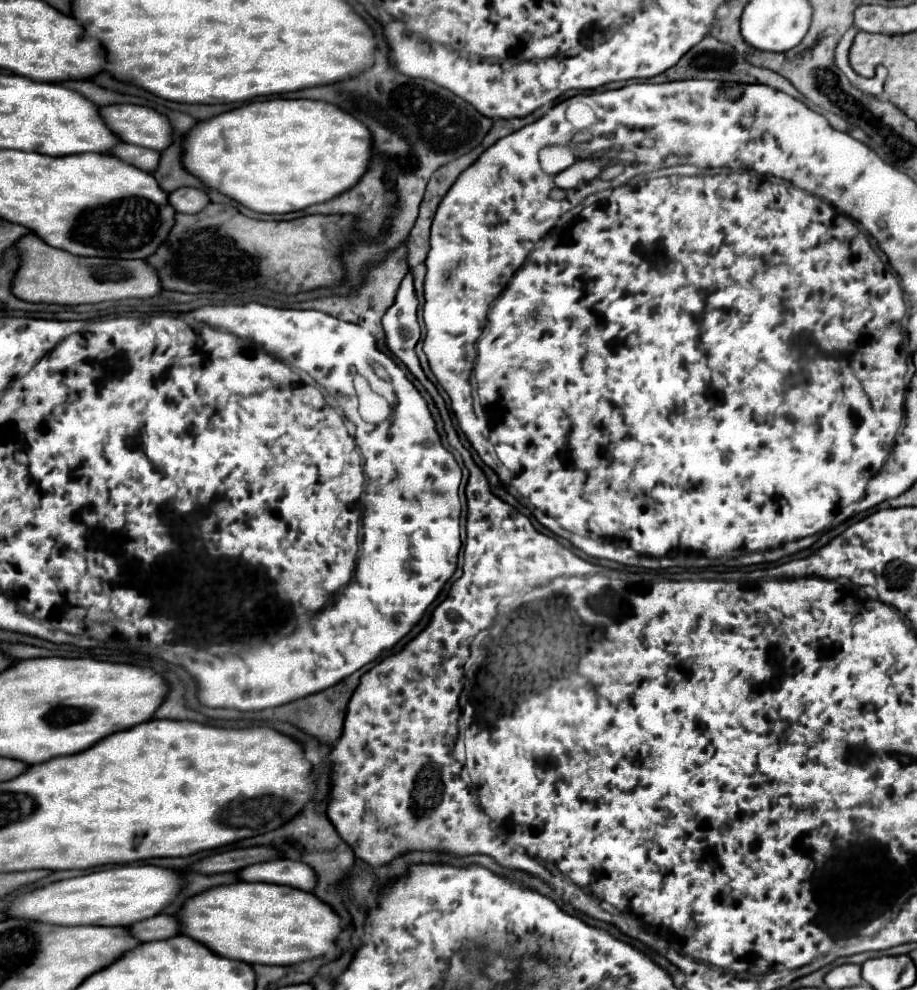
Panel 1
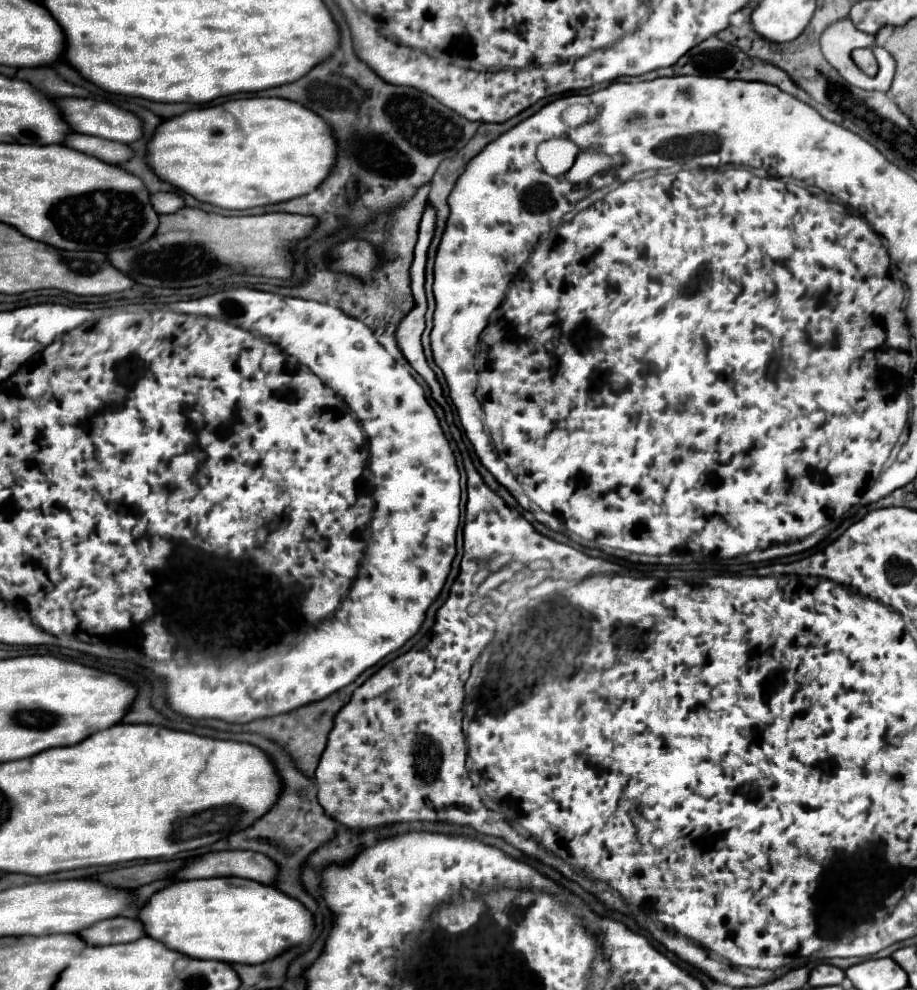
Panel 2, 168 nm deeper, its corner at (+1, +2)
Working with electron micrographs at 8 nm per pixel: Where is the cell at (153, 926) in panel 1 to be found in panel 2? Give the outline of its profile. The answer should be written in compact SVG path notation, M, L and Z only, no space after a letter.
M112 918L106 922L98 922L78 934L86 938L86 942L92 942L94 946L106 946L106 944L134 942L138 938L144 938L146 930L144 924L136 918Z

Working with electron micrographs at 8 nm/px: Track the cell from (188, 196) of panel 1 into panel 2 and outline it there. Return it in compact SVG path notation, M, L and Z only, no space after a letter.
M156 192L152 194L152 204L158 214L174 214L184 208L184 200L176 192Z

